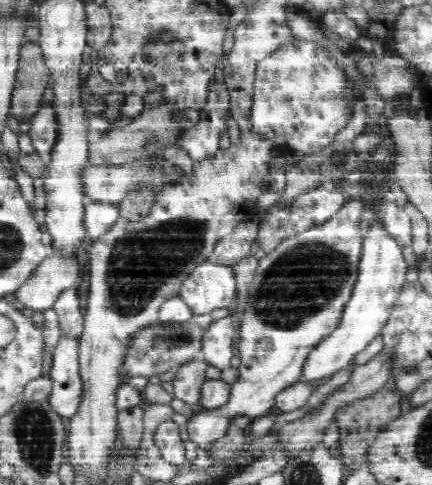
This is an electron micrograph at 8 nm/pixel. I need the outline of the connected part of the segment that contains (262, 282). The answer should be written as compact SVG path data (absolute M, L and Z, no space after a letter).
M360 198L348 199L340 211L328 221L284 238L275 250L261 258L253 282L249 286L248 301L240 315L242 323L240 323L240 343L238 343L241 358L239 379L231 385L231 396L226 405L194 413L188 420L187 432L193 443L200 448L210 449L212 444L227 434L236 415L246 415L252 420L266 415L274 408L276 395L282 392L283 388L302 379L308 353L339 327L344 307L348 304L356 285L363 248L363 232L359 223L364 211L364 204Z

